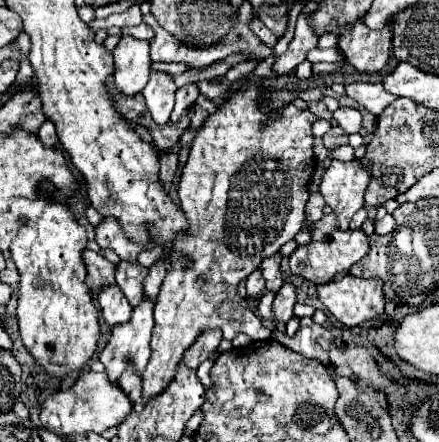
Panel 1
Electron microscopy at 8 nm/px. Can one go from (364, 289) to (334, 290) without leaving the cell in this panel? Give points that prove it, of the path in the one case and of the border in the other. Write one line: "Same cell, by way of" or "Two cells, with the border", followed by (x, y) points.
Same cell, by way of (356, 302)

